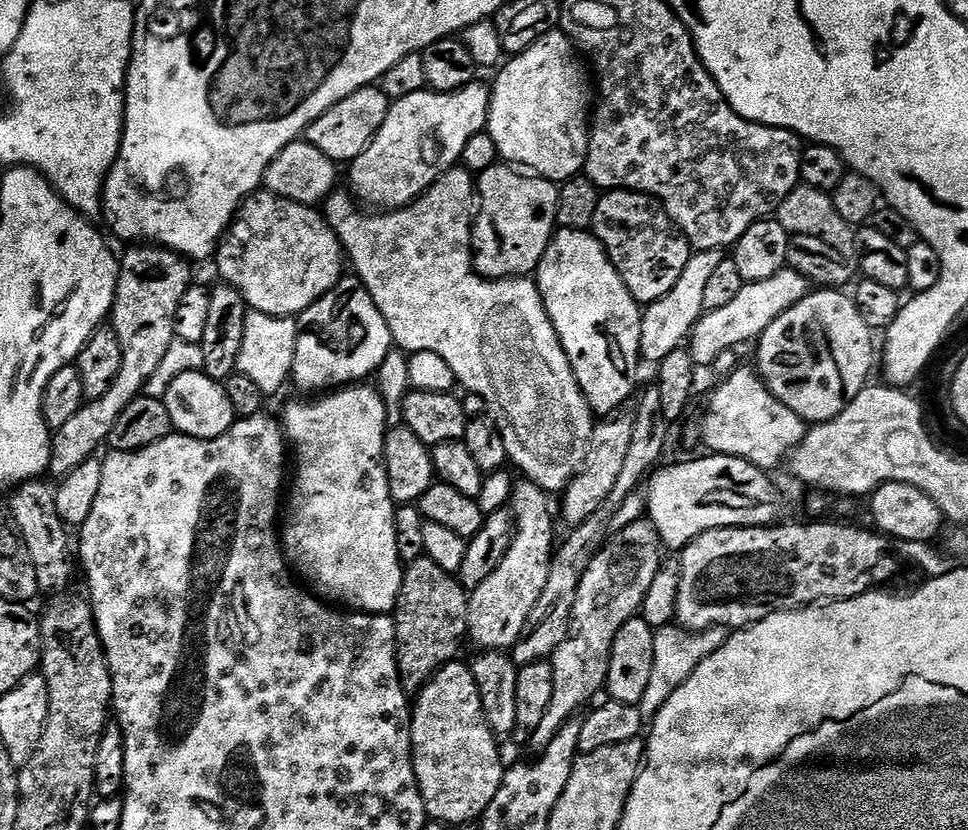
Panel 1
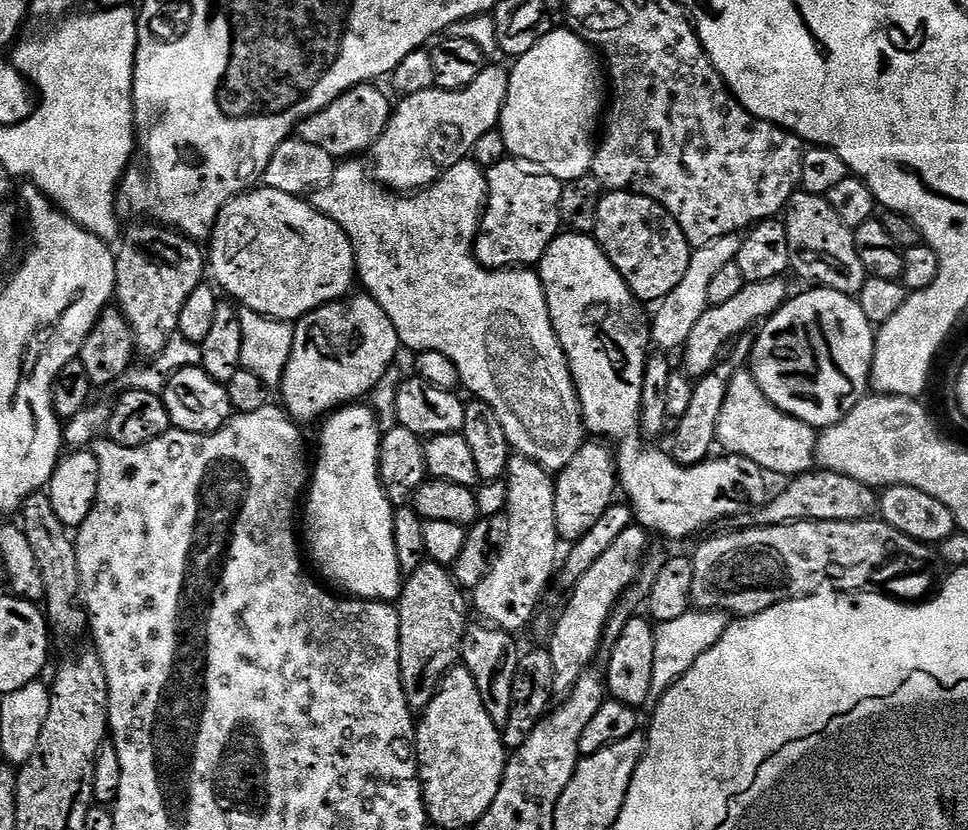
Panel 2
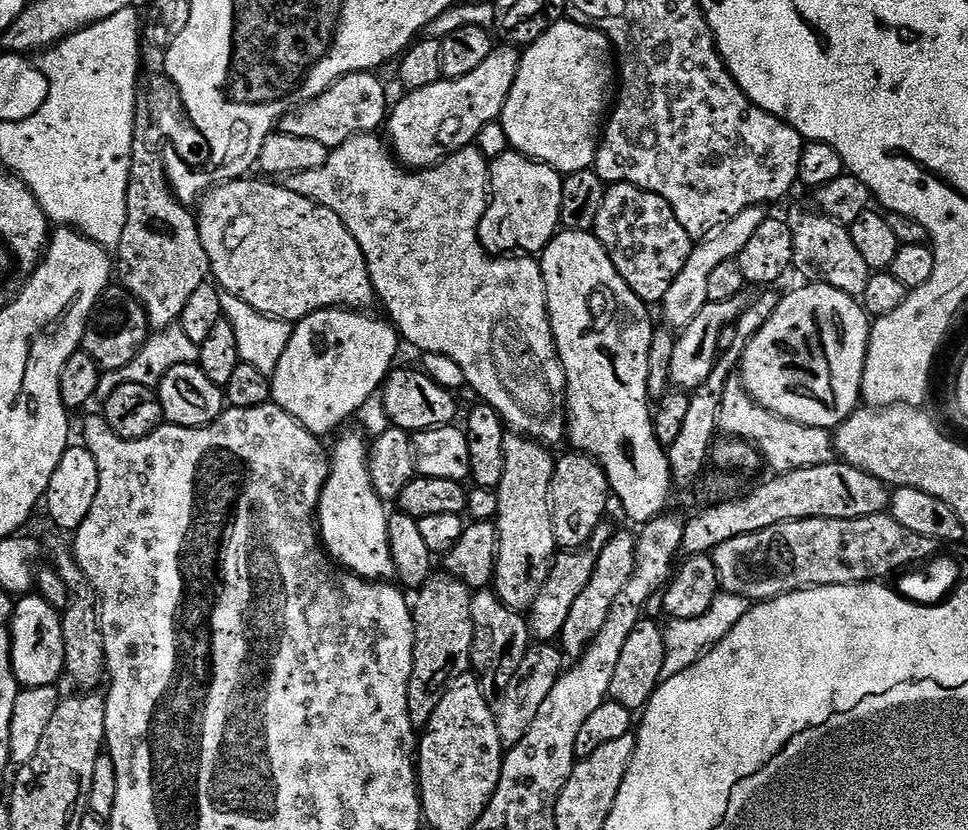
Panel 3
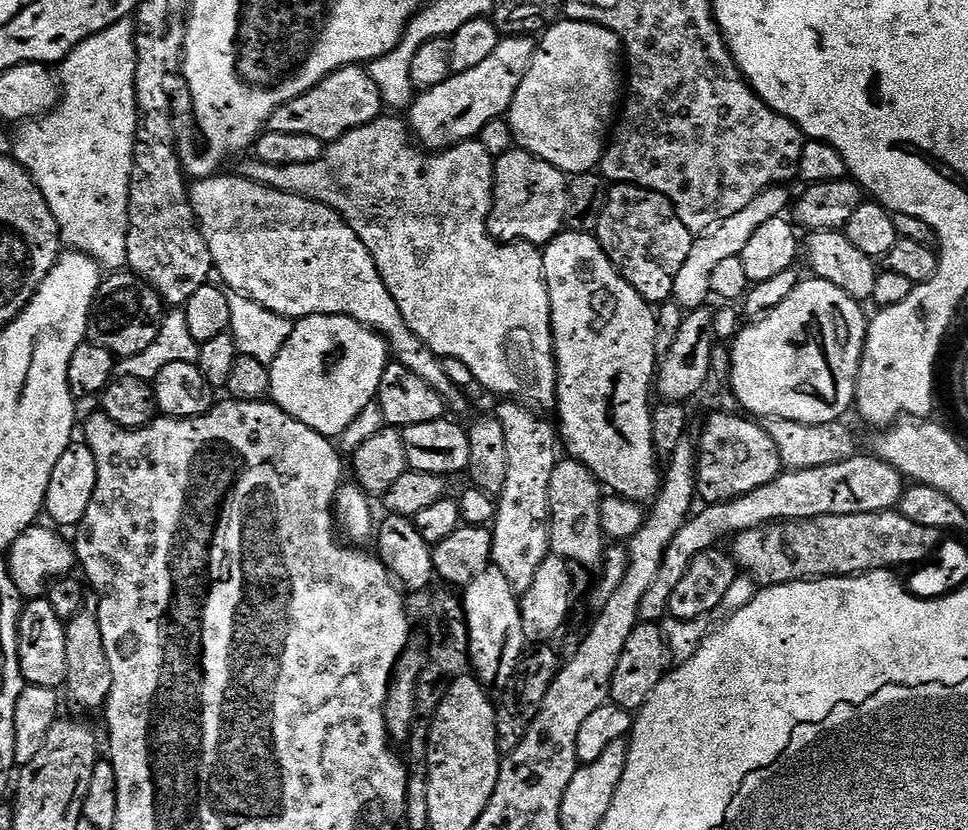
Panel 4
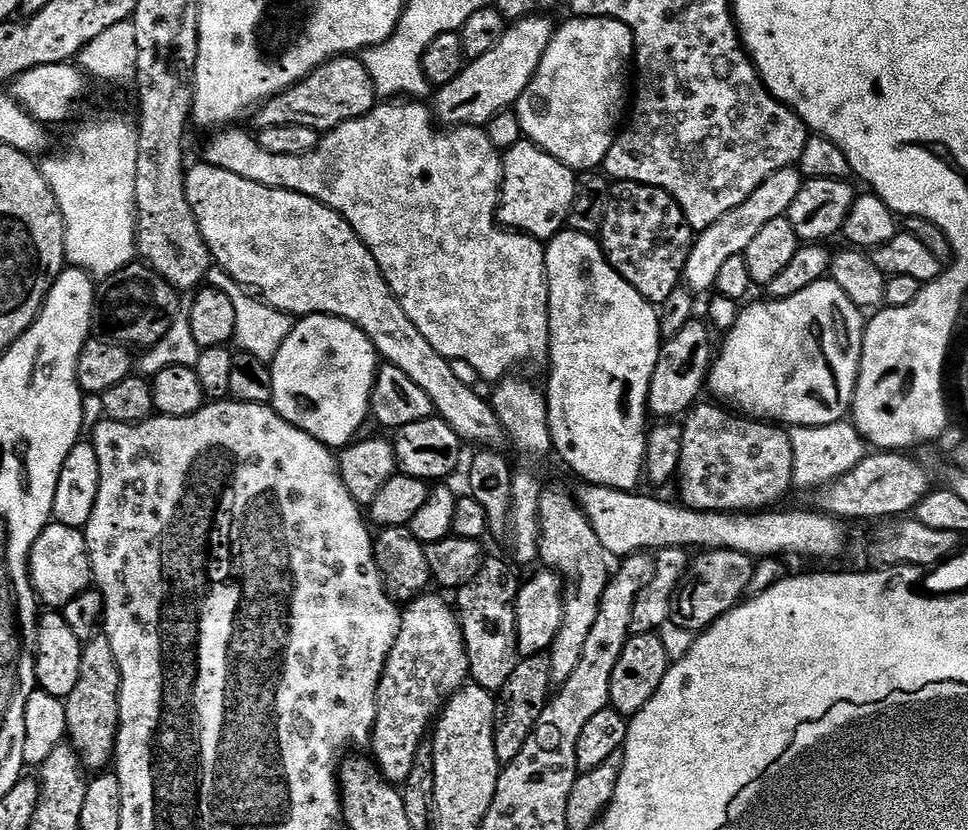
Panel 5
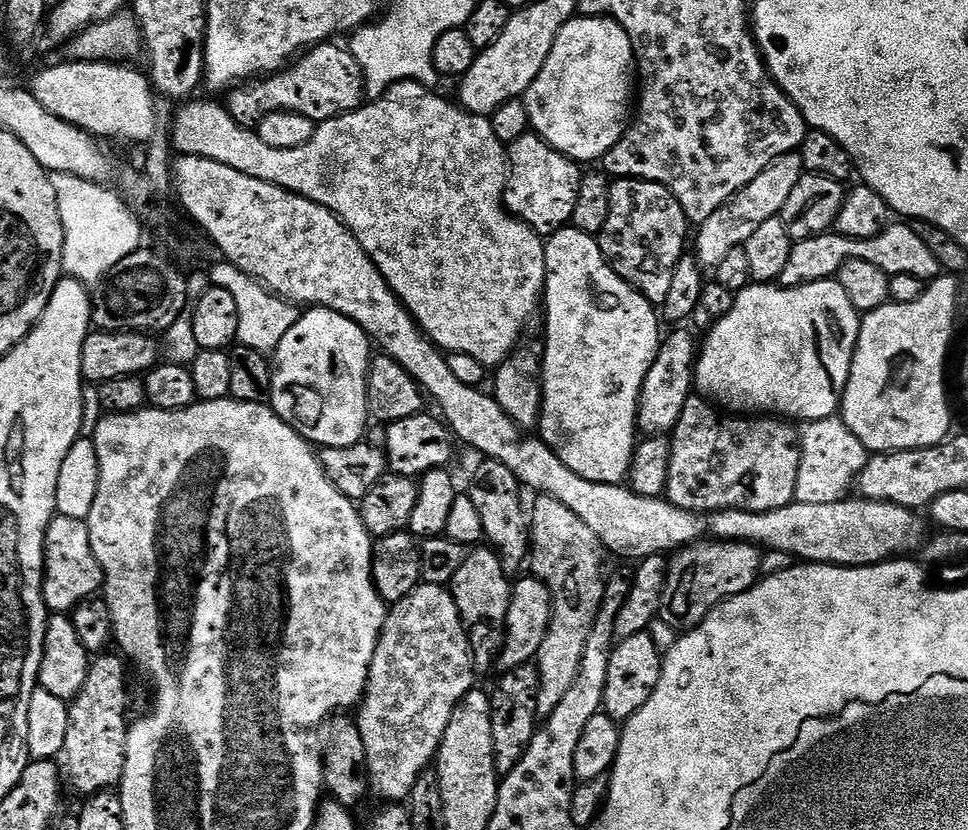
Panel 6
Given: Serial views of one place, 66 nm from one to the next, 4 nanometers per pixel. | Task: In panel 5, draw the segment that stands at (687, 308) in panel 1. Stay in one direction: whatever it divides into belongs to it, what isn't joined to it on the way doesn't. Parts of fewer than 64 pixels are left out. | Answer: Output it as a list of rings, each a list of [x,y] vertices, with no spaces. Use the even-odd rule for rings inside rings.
[[[795,167],[778,170],[778,174],[770,174],[742,206],[734,206],[730,214],[718,218],[714,226],[710,226],[705,232],[699,233],[695,237],[692,249],[688,255],[688,261],[684,267],[683,283],[687,285],[693,293],[699,292],[711,293],[716,286],[718,278],[718,269],[720,269],[729,258],[744,255],[746,246],[766,226],[766,222],[774,222],[774,218],[787,216],[790,210],[790,202],[794,202],[802,183],[802,177]]]

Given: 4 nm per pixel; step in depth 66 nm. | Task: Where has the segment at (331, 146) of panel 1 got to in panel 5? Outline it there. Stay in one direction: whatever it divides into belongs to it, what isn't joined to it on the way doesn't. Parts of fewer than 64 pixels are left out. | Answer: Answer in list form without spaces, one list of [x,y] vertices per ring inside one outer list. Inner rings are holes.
[[[355,55],[336,56],[310,73],[302,82],[290,86],[282,94],[271,96],[259,105],[255,113],[257,125],[270,126],[306,126],[318,133],[326,133],[337,128],[342,122],[362,118],[375,108],[378,97],[374,82],[366,70],[363,59]]]

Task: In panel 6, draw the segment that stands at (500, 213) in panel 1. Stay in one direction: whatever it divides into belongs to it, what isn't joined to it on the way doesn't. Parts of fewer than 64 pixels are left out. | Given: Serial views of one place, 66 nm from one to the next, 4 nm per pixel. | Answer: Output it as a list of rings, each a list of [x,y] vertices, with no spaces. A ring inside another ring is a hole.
[[[535,134],[518,138],[518,142],[507,145],[506,151],[508,181],[504,187],[504,207],[508,213],[531,226],[544,238],[565,227],[574,214],[574,202],[578,202],[581,165],[554,150]]]

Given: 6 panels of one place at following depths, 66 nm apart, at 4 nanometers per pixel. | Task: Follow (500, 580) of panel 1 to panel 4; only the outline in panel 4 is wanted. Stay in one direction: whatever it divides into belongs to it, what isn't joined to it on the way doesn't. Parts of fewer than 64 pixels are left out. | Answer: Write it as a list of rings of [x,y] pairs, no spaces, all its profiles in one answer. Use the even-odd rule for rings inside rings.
[[[515,402],[497,404],[500,405],[494,409],[494,415],[502,422],[502,434],[506,434],[506,486],[500,491],[496,519],[490,528],[492,564],[510,578],[517,593],[523,594],[534,582],[538,566],[550,555],[550,474],[554,474],[554,466],[561,459],[562,441],[553,421],[551,424],[543,415]]]

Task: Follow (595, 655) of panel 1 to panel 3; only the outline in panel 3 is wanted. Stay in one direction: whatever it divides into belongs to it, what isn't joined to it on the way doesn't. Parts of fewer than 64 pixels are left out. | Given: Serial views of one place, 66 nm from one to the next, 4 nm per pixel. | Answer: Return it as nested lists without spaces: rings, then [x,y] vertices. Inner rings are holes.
[[[617,531],[606,542],[602,554],[592,571],[590,582],[582,594],[578,594],[578,602],[570,609],[570,618],[566,618],[566,626],[558,637],[559,647],[565,657],[579,658],[589,642],[602,630],[602,622],[606,622],[606,614],[610,614],[610,606],[614,606],[614,598],[622,591],[622,586],[634,574],[634,554],[636,553],[636,536],[633,533]]]

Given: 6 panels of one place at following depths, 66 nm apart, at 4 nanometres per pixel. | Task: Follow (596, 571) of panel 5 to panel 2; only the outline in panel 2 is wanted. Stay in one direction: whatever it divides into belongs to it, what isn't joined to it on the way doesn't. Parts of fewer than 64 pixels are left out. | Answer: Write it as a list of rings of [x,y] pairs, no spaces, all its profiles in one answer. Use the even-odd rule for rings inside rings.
[[[586,442],[555,477],[554,483],[556,535],[561,541],[580,540],[594,526],[594,522],[598,522],[598,518],[606,514],[606,510],[614,503],[615,496],[612,495],[618,492],[618,473],[613,449],[604,442]]]

